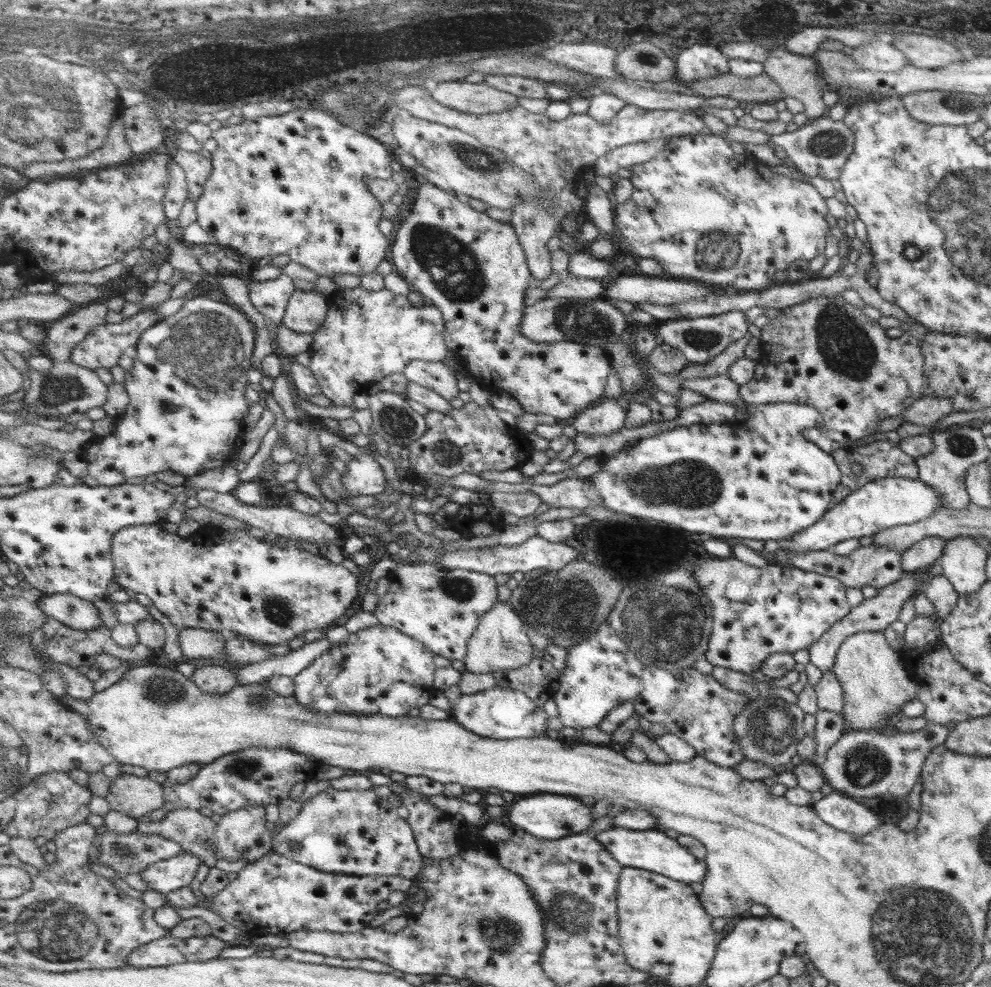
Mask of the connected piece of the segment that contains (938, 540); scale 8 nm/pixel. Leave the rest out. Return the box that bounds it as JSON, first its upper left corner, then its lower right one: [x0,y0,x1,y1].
[901,537,946,572]

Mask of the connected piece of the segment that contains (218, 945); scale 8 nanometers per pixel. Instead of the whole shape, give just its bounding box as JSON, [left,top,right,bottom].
[128,935,232,968]

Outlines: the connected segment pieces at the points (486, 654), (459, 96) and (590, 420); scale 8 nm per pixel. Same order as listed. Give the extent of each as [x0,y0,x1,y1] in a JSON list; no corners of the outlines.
[[464,600,550,674],[432,82,519,114],[573,399,628,436]]

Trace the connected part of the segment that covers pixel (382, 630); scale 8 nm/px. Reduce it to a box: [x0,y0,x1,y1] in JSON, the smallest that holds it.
[296,623,440,717]

